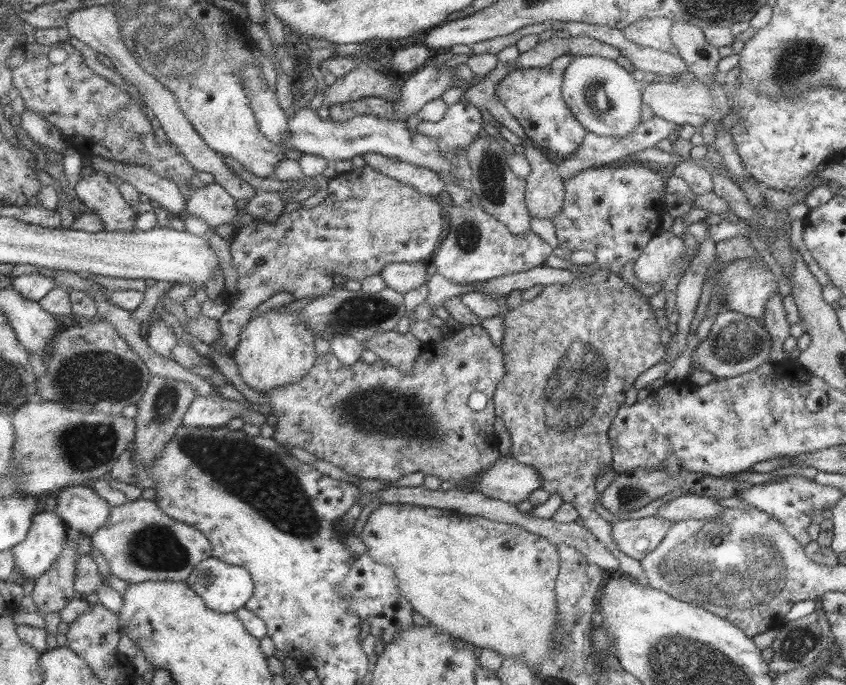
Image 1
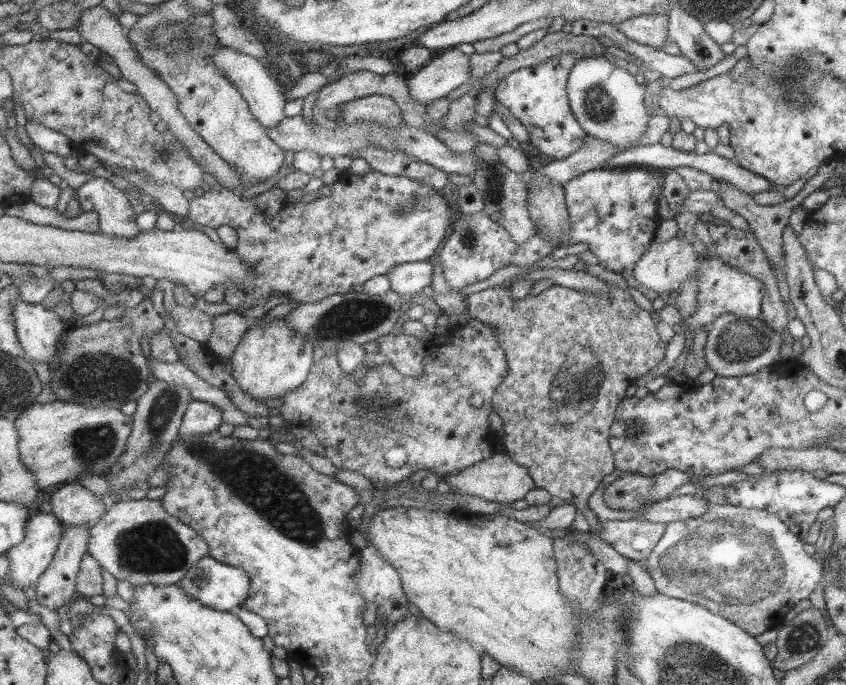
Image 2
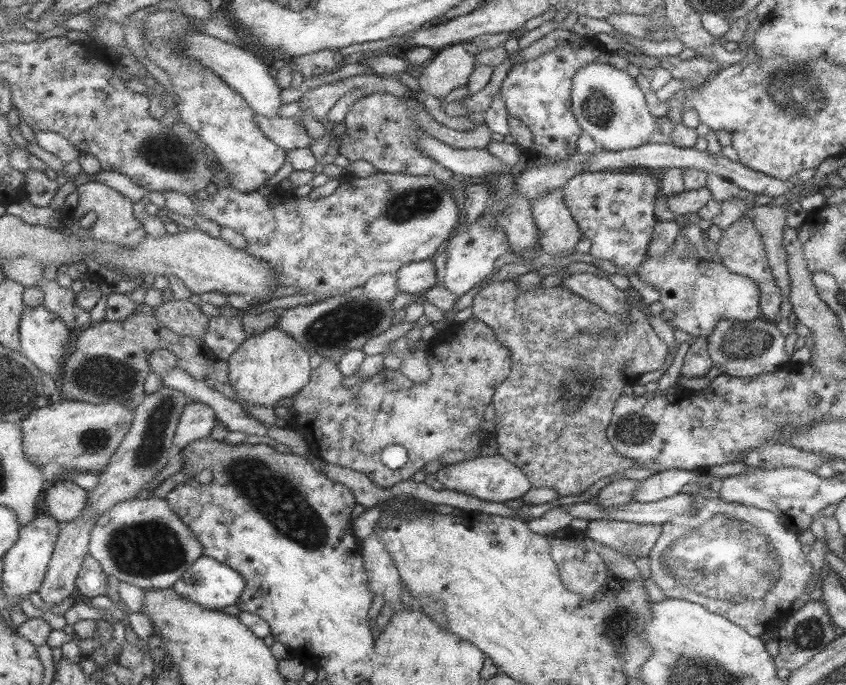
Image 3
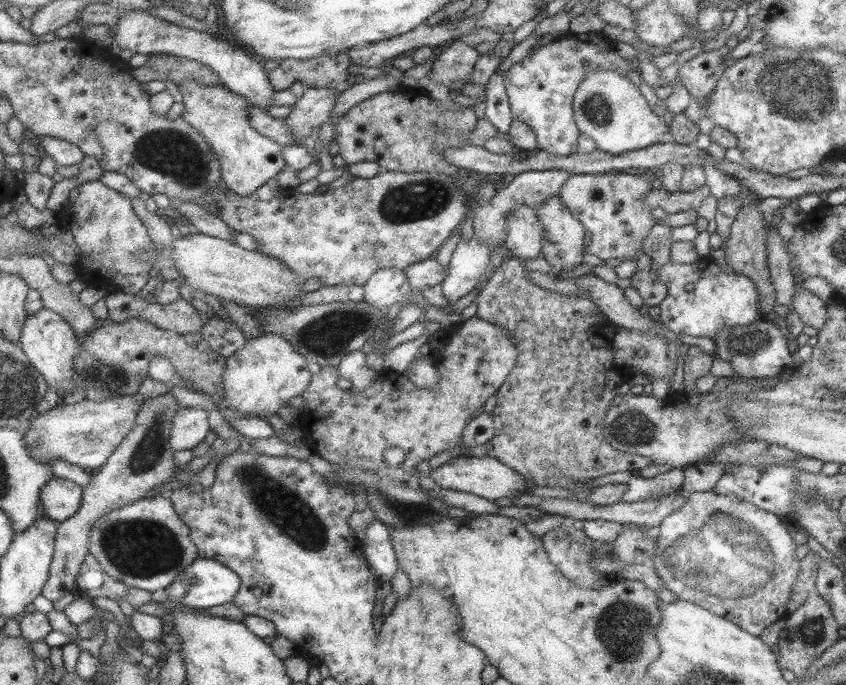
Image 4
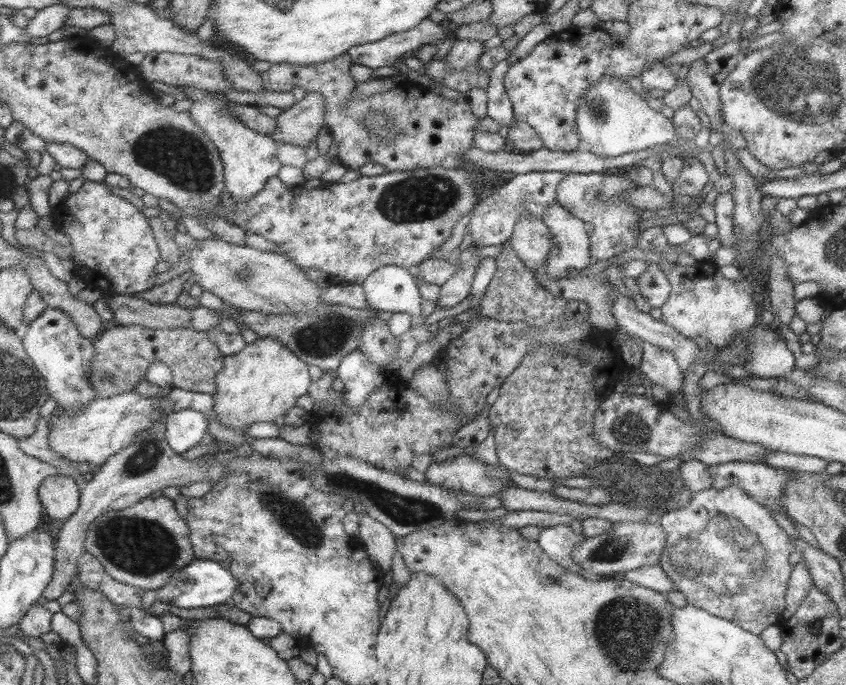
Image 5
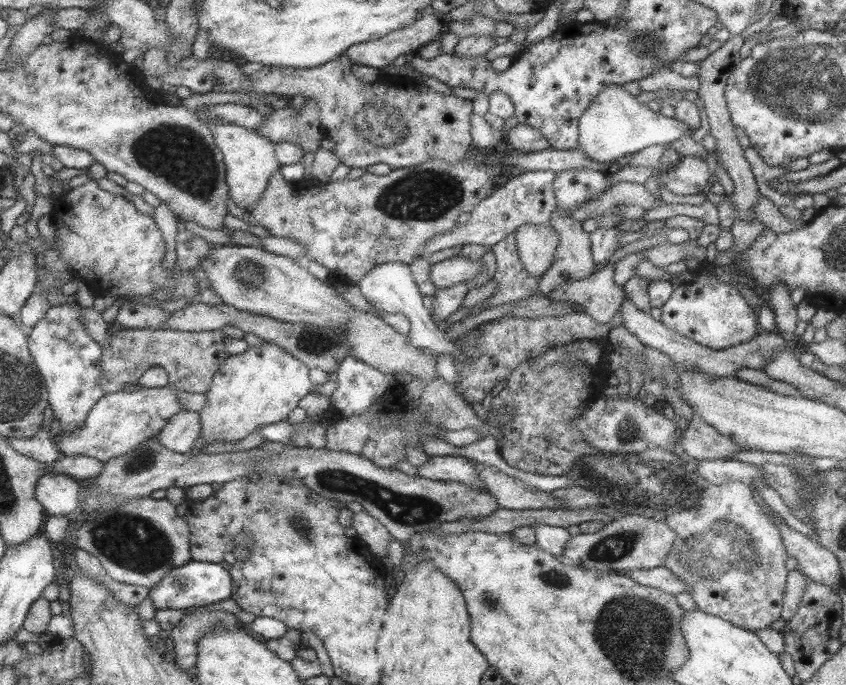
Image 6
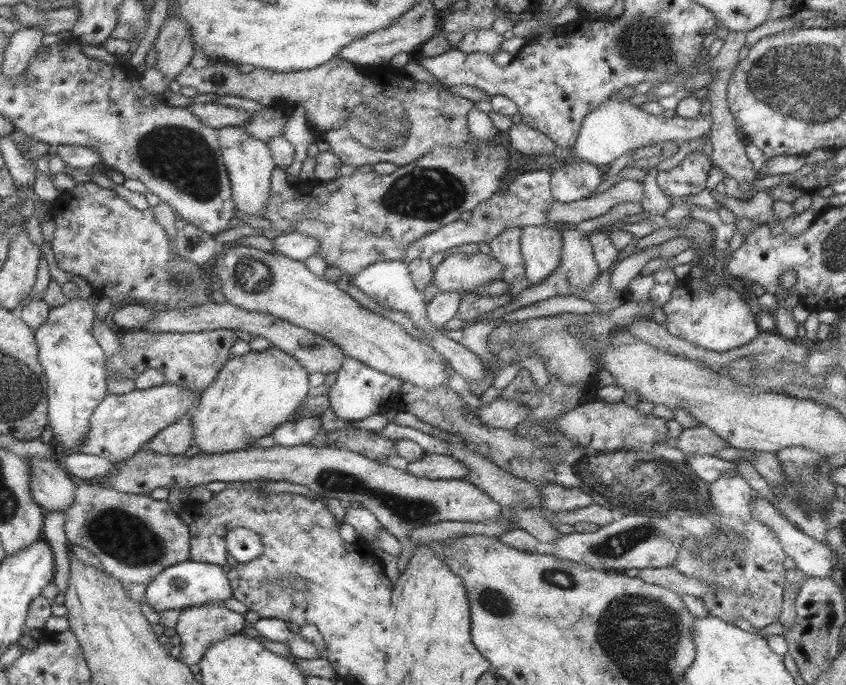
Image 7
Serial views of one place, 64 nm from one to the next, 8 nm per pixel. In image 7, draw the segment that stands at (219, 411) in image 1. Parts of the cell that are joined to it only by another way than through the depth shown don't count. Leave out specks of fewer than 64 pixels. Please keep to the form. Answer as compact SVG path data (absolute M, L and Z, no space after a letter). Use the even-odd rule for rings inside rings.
M188 414L179 418L173 425L168 425L151 441L147 442L145 450L159 454L172 454L171 456L182 455L189 447L194 439L194 430L191 426L191 418Z

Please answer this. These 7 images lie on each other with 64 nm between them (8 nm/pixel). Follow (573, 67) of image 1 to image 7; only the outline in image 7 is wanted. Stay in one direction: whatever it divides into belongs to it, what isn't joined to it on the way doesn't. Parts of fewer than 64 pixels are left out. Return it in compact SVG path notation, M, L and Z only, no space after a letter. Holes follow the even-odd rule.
M615 91L607 96L595 109L590 110L582 120L578 138L567 155L593 163L604 169L615 158L619 158L621 154L629 152L629 150L654 143L662 144L669 141L680 143L684 140L696 139L707 135L710 129L708 115L698 113L693 119L681 118L677 115L671 118L665 118L662 114L649 116L648 112L641 110L627 100L627 97L618 95Z

